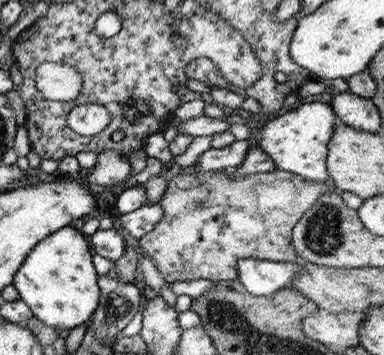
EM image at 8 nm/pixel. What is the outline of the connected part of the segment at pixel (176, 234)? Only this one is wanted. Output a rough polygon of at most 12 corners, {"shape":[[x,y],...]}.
{"shape":[[277,169],[181,170],[137,239],[167,284],[294,261],[333,190]]}

